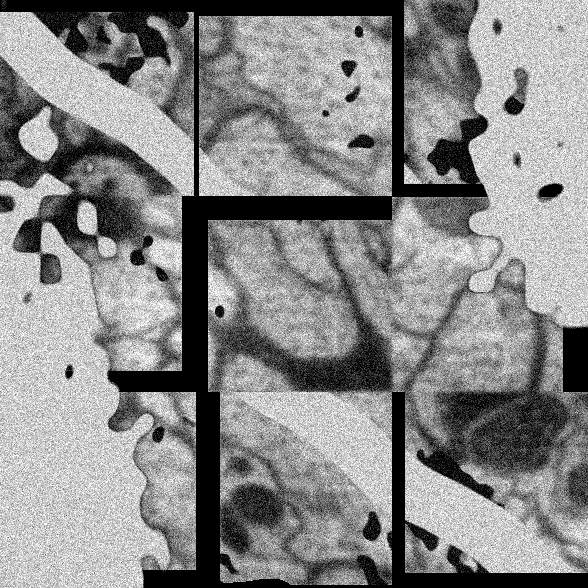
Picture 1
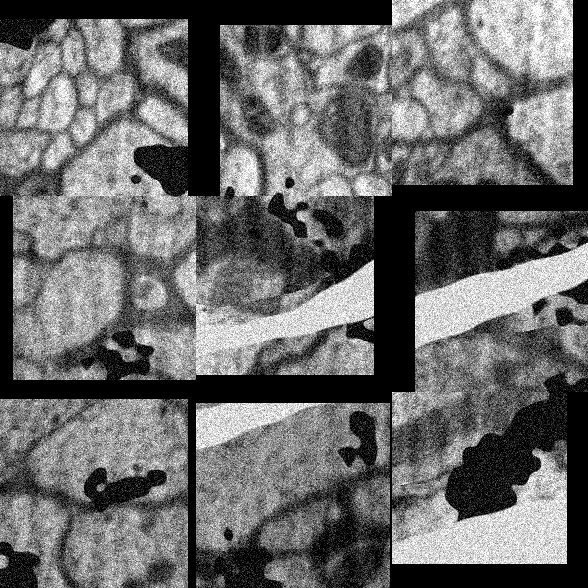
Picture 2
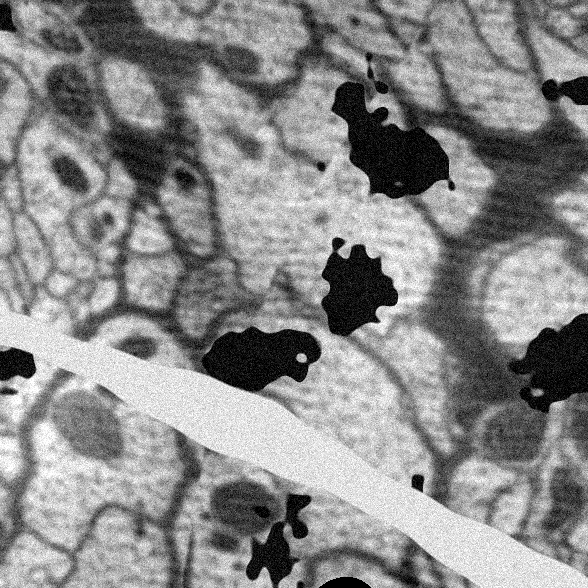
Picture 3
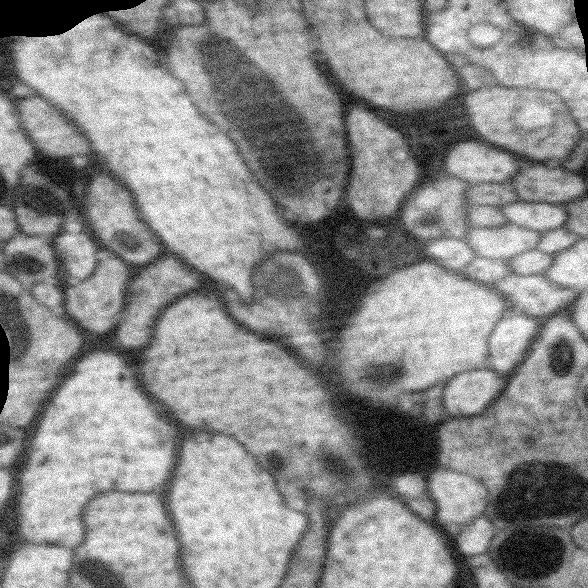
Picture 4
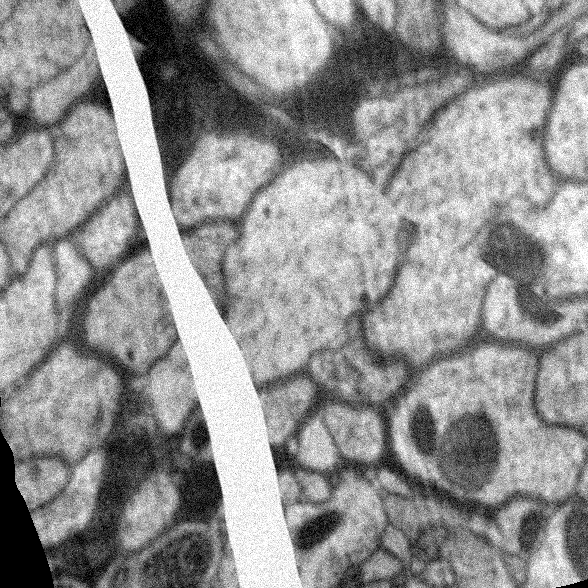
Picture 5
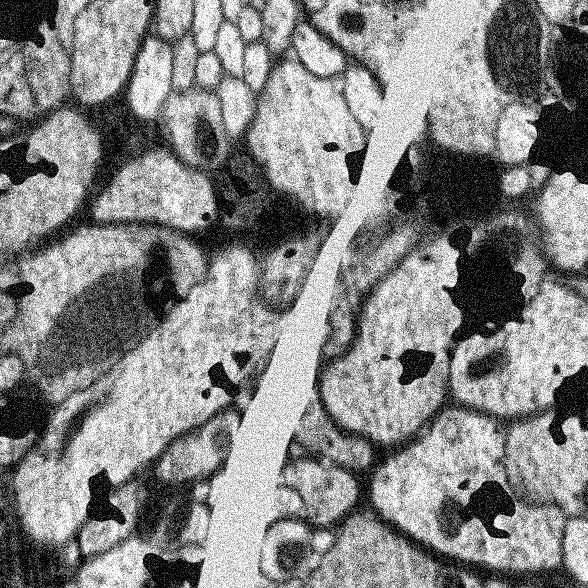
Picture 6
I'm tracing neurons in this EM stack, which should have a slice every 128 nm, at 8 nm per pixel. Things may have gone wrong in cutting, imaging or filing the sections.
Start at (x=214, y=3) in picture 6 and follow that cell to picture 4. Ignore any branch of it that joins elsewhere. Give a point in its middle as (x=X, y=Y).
(x=541, y=218)

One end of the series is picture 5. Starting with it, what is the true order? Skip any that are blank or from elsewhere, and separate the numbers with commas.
5, 3, 1, 6, 4, 2

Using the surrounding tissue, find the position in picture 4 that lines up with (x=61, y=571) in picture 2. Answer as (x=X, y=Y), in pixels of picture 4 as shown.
(x=85, y=495)

